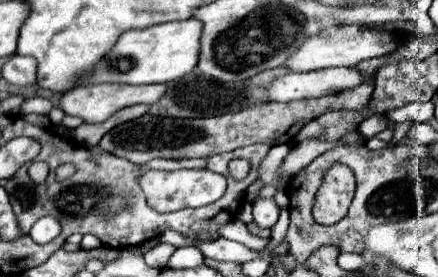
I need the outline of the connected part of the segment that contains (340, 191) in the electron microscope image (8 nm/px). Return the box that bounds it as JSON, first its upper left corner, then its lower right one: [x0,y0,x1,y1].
[312,164,356,224]

